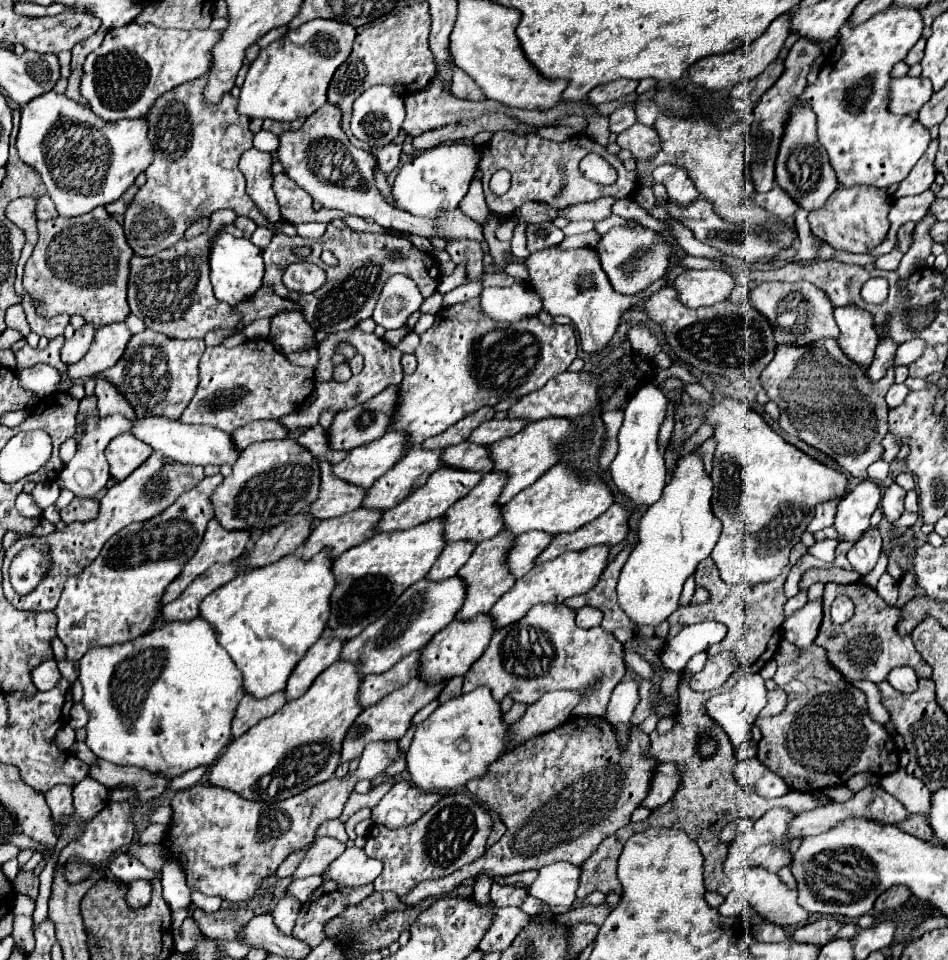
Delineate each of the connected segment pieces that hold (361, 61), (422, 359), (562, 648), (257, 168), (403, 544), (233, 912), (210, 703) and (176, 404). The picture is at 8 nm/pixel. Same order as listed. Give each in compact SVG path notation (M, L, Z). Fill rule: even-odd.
M420 2L400 10L398 14L388 16L382 22L374 22L358 32L350 58L336 70L336 76L332 78L332 84L328 88L330 92L328 102L342 108L344 112L342 128L354 146L368 150L368 144L357 139L350 130L352 104L362 92L366 92L376 84L386 84L392 88L400 86L400 94L408 96L412 92L424 90L432 82L436 74L436 66L432 60L432 52L428 48L430 22L432 16L428 4Z
M474 298L438 310L434 324L420 336L420 346L414 354L418 358L418 368L414 374L406 374L400 384L400 400L392 430L406 430L410 434L410 444L420 446L426 438L444 432L482 406L494 406L510 396L520 398L542 388L550 378L566 372L578 356L578 342L572 326L544 326L538 318L520 320L520 324L496 324L494 320L484 320L484 316L480 316L478 300Z
M536 604L524 618L500 628L494 632L488 650L470 666L464 676L464 692L470 692L478 686L488 686L494 700L502 700L506 694L512 694L514 702L532 704L546 692L556 690L586 690L592 688L590 696L572 711L573 716L603 717L612 690L622 680L626 668L622 662L622 644L614 634L604 632L600 626L582 630L574 624L574 610L564 604Z
M250 148L240 158L240 172L246 178L246 192L254 200L254 204L260 208L268 224L286 224L286 220L280 214L278 200L272 190L272 174L270 174L272 156L266 152L260 152L256 148Z
M440 516L418 524L418 528L412 530L376 534L338 556L334 560L336 588L332 592L328 634L340 640L350 640L352 636L358 636L372 620L380 618L412 582L428 574L444 546L444 516ZM358 600L364 602L364 612L354 610L352 604Z
M196 904L194 906L194 918L202 930L202 934L214 940L236 940L238 928L248 924L248 920L254 916L248 908L220 908L216 912L204 912Z
M196 616L188 622L170 622L156 626L136 640L90 648L80 660L80 682L84 686L84 706L90 714L86 724L86 744L102 760L120 766L144 766L152 772L164 772L170 778L196 766L210 766L232 740L232 720L238 702L244 698L242 672L232 664L228 652L220 646L214 628Z
M142 330L132 334L122 358L108 370L98 372L94 380L106 378L114 388L130 402L136 416L166 416L168 420L178 420L180 412L192 400L198 384L198 362L204 354L204 340L174 340L156 330Z

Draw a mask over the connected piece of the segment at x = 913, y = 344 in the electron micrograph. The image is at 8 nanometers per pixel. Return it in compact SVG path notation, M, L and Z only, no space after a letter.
M916 338L916 340L908 340L904 344L898 346L898 352L896 352L896 364L912 364L914 360L918 360L922 354L924 354L924 348L926 348L926 342Z

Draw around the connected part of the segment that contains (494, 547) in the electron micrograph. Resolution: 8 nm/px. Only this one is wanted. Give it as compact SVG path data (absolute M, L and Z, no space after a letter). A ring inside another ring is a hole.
M502 530L492 540L480 542L476 546L476 550L472 552L470 560L460 568L458 576L464 578L464 582L466 582L466 602L456 616L458 620L468 620L468 618L474 618L476 614L490 612L490 608L498 602L498 598L514 586L516 580L508 568L508 552L514 546L514 542L516 542L516 536L512 532Z

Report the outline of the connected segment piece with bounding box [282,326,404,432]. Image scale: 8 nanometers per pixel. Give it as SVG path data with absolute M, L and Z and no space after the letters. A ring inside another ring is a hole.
M358 326L356 328L350 328L350 330L342 330L342 332L336 332L336 334L330 334L326 340L322 340L318 344L318 366L316 366L316 372L314 372L314 380L316 380L316 400L310 404L310 408L302 408L298 412L292 412L288 416L282 418L282 424L286 428L290 428L290 432L298 430L298 428L310 428L310 426L318 426L318 420L320 420L320 414L324 410L334 410L334 412L340 412L340 410L348 410L352 406L358 406L358 404L364 404L368 402L372 396L376 396L378 392L382 392L386 386L390 384L400 384L404 372L402 372L402 364L400 364L400 358L402 358L402 352L398 352L398 348L386 344L382 338L378 338L376 334L368 334L368 332L362 332ZM342 342L348 342L350 346L356 348L358 354L364 356L364 368L360 374L352 376L350 380L346 382L336 382L332 372L334 372L334 364L332 364L332 358L336 354L336 348L338 344Z

